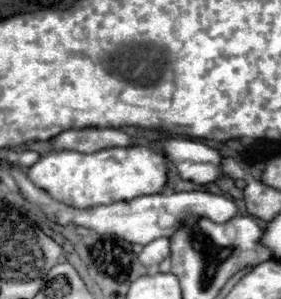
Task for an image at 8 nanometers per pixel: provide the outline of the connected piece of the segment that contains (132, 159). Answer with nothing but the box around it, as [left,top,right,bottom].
[27,145,167,209]

